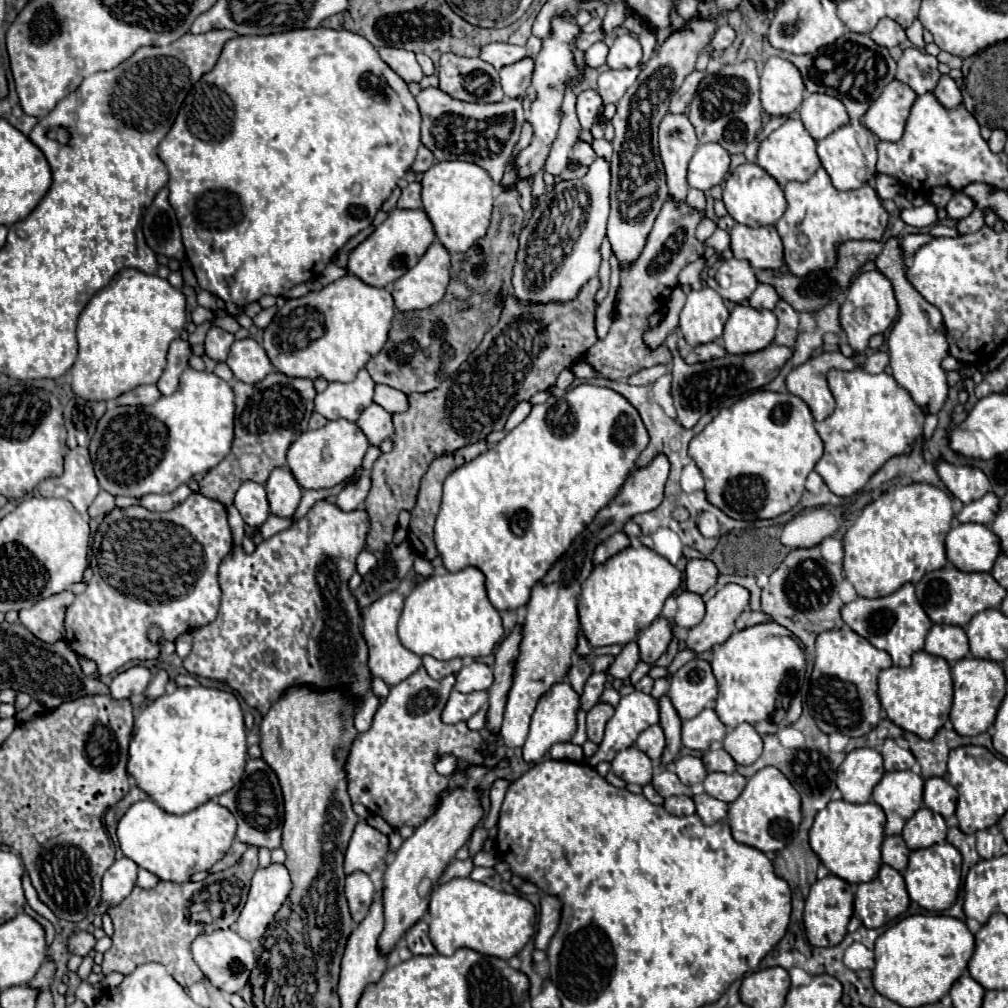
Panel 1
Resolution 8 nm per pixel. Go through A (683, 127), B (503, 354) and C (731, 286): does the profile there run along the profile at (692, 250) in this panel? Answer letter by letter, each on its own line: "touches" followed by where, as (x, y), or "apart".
A: touches (676, 199)
B: touches (589, 348)
C: apart

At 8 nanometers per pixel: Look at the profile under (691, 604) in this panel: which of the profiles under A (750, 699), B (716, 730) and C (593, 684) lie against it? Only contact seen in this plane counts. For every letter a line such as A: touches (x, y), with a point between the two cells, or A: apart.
A: apart
B: apart
C: apart

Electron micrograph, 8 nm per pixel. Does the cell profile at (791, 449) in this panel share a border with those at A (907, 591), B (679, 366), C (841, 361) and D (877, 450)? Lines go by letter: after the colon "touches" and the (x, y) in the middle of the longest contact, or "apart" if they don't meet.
A: apart
B: touches (748, 394)
C: touches (803, 401)
D: touches (822, 445)

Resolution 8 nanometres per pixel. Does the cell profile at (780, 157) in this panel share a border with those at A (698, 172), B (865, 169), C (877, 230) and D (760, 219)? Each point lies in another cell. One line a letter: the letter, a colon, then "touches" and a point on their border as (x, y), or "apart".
A: apart
B: touches (817, 154)
C: touches (801, 181)
D: touches (769, 175)

